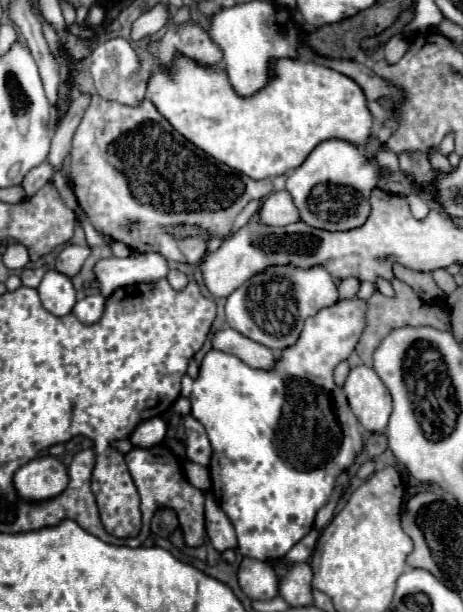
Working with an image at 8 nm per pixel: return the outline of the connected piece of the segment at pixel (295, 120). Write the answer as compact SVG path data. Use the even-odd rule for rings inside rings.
M174 53L170 65L160 65L154 61L146 95L156 105L158 113L166 117L180 135L184 135L214 159L252 179L276 177L300 167L320 141L336 137L354 145L362 145L368 141L372 131L372 115L366 107L362 89L346 75L314 61L302 61L298 57L272 59L268 85L264 85L264 89L252 97L242 97L232 89L232 83L220 65L200 65L182 53Z

